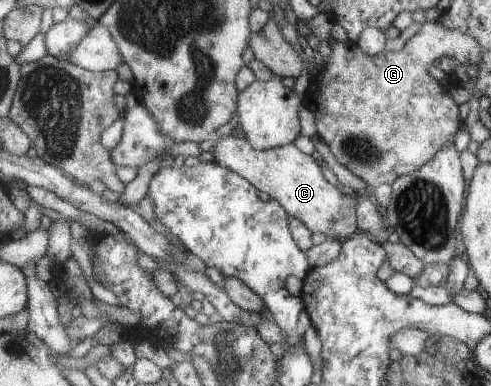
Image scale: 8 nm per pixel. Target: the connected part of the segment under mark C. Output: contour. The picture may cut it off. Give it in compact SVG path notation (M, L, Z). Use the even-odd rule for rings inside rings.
M234 133L214 141L211 152L214 160L228 169L242 174L254 187L266 193L270 200L278 201L289 213L290 217L305 224L310 232L320 232L326 238L349 240L360 231L357 218L358 203L367 198L367 193L354 193L343 186L324 177L318 161L303 153L294 144L274 149L256 149L246 136Z

